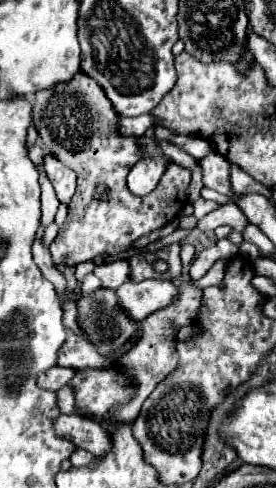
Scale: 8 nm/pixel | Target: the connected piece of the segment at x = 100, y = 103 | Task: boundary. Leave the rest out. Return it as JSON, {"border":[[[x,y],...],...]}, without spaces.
{"border":[[[76,74],[70,82],[38,92],[34,96],[32,122],[44,148],[78,174],[76,196],[72,196],[74,204],[68,204],[68,218],[50,244],[54,266],[76,266],[102,252],[118,256],[130,250],[140,236],[164,226],[168,218],[176,218],[188,202],[186,188],[190,184],[190,170],[178,164],[168,166],[162,182],[150,194],[134,196],[128,190],[126,176],[134,162],[140,160],[140,148],[136,138],[116,134],[118,114],[98,82],[86,74]]]}

